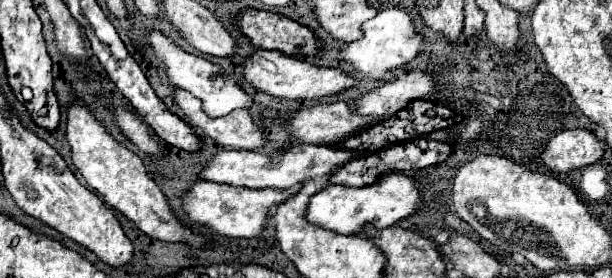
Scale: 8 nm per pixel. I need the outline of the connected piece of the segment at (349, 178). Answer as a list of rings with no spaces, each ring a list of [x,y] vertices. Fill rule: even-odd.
[[[419,137],[415,141],[399,143],[399,145],[381,149],[381,151],[377,151],[373,155],[367,155],[367,157],[361,157],[361,159],[353,159],[347,165],[339,167],[329,177],[329,181],[331,183],[339,183],[339,185],[351,185],[351,187],[367,187],[367,185],[377,183],[377,179],[383,173],[391,173],[391,171],[393,173],[397,173],[397,171],[415,171],[415,169],[425,169],[425,167],[437,165],[437,163],[443,163],[453,153],[453,149],[455,149],[455,145],[451,145],[451,143],[441,143],[441,141],[431,141],[431,139]]]

